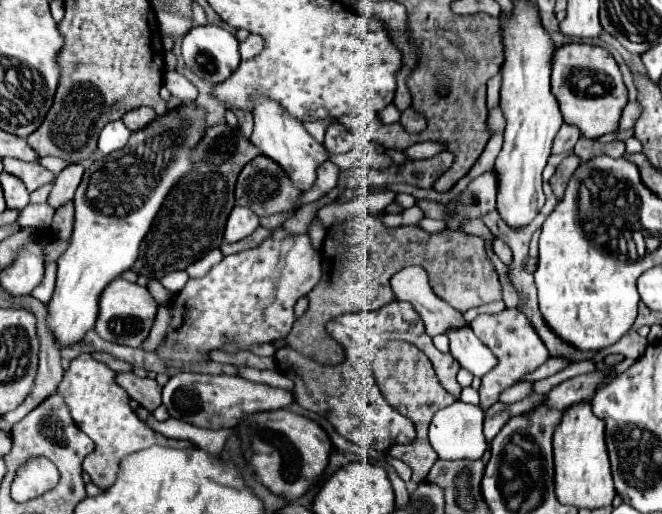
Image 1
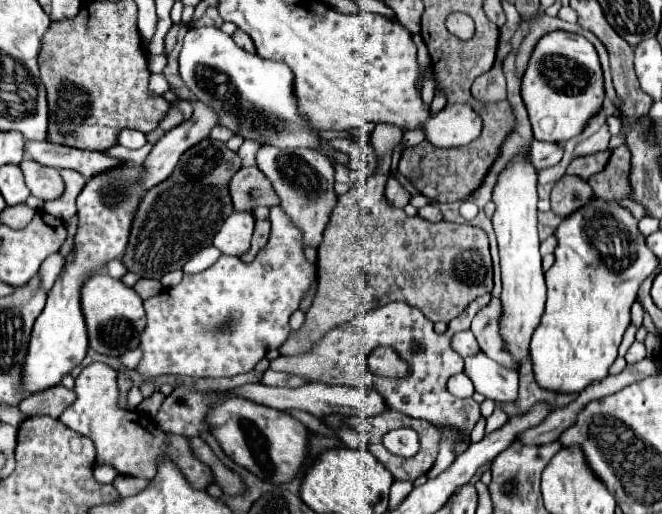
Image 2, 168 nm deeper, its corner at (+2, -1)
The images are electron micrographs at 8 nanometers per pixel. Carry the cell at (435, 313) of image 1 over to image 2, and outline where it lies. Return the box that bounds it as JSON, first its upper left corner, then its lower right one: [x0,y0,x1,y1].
[452,331,480,357]

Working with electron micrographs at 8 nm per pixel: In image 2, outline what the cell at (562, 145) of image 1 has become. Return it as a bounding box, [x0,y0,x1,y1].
[530,141,562,171]

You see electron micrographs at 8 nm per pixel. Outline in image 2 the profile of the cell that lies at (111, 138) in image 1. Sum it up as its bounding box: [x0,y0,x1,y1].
[118,129,146,149]

